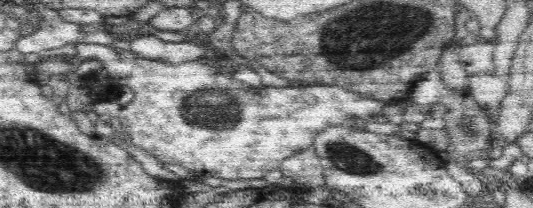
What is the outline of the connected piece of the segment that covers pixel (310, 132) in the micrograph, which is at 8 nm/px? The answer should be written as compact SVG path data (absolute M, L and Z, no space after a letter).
M78 43L76 51L83 59L98 59L103 64L105 71L111 78L116 80L120 85L127 85L134 91L134 98L127 105L122 106L119 111L118 118L120 119L120 127L117 130L116 141L120 144L129 146L139 146L143 150L149 152L163 164L177 164L185 167L197 177L217 177L218 179L239 180L239 179L260 179L266 176L270 171L280 168L283 159L291 157L291 155L298 154L301 151L309 149L313 145L315 137L319 131L323 131L326 126L336 126L341 124L345 119L351 120L352 117L359 117L365 121L373 121L373 115L383 115L385 108L389 107L389 103L383 103L382 100L373 99L371 97L363 96L352 91L343 91L341 87L329 87L329 85L297 85L286 87L251 87L249 85L229 77L227 73L219 73L219 71L207 71L205 75L201 71L195 71L195 61L185 61L179 64L167 63L164 61L151 61L151 59L141 59L141 57L133 57L133 53L117 53L111 47L106 45L92 44L92 43Z

